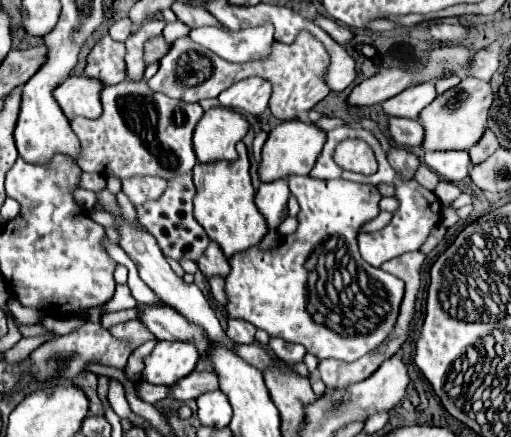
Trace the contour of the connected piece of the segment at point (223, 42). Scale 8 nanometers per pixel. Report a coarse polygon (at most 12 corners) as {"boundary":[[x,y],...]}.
{"boundary":[[269,24],[239,32],[211,26],[189,38],[229,62],[267,58]]}

